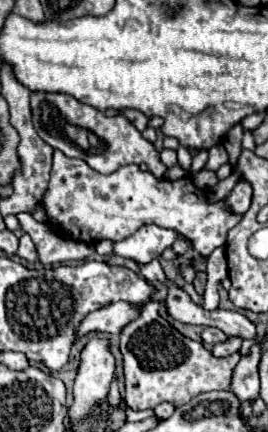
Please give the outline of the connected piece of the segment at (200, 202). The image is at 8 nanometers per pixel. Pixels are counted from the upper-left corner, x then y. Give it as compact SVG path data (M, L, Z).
M54 151L44 207L50 225L66 239L86 243L98 243L104 239L122 241L138 227L154 223L176 229L180 235L190 239L194 251L204 257L208 257L216 247L222 247L228 231L242 219L240 213L230 213L230 209L226 209L226 199L210 201L206 191L196 187L190 177L178 181L158 179L150 171L142 171L138 165L126 165L114 173L102 175L96 169L90 169L86 161L70 159L62 151Z

